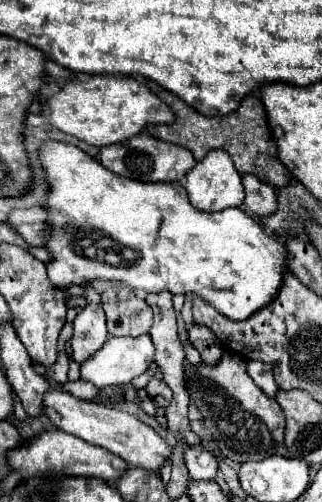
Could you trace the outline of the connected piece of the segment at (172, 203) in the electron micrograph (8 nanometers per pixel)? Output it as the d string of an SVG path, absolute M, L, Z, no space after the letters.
M44 142L40 148L40 160L44 164L44 170L48 172L50 178L50 196L48 196L48 214L50 214L50 232L48 232L48 252L54 256L52 262L46 264L48 268L48 276L50 280L62 288L66 292L66 286L70 282L80 284L82 280L94 280L94 278L104 278L104 280L116 280L120 284L126 284L138 292L162 292L168 290L172 294L196 294L202 300L206 300L206 304L210 304L212 308L216 308L218 312L222 312L226 318L230 320L246 320L248 316L252 316L254 312L262 310L264 304L270 304L270 300L274 300L274 296L278 294L280 286L282 286L282 276L288 270L288 248L286 244L268 234L266 228L254 220L250 214L246 214L240 208L226 208L226 210L218 210L218 212L204 212L198 210L190 204L186 190L182 184L170 184L170 182L134 182L130 178L122 178L114 172L110 172L108 168L104 168L100 162L96 162L92 156L88 156L84 150L80 150L78 146L72 144L64 144L64 142Z

